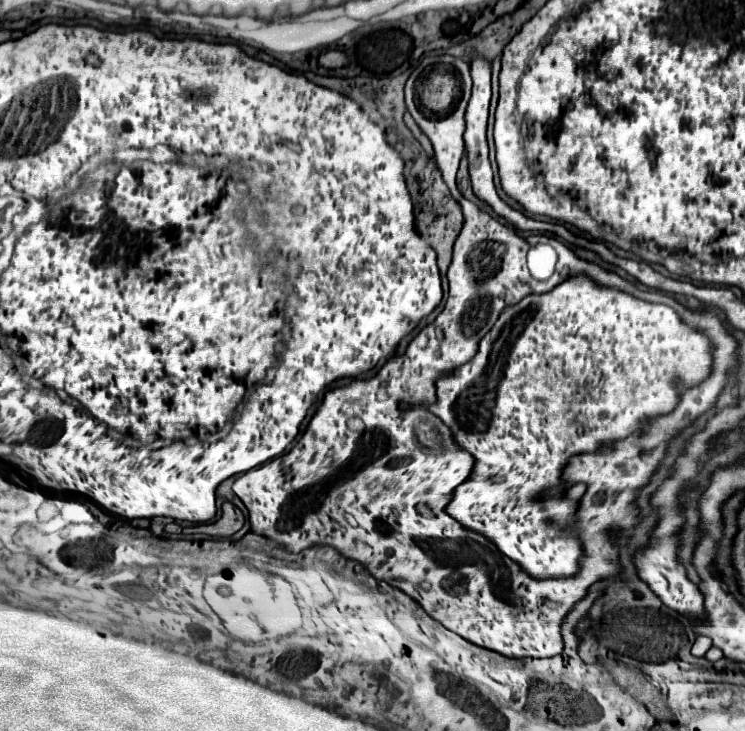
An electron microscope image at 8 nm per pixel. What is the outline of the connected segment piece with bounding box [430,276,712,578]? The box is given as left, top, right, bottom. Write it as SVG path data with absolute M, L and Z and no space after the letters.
M588 276L570 278L568 282L558 284L554 290L550 290L546 294L530 294L522 302L508 306L508 310L498 318L494 328L482 338L478 354L470 362L460 366L454 374L440 378L436 382L438 384L436 386L438 402L434 406L430 406L430 410L446 426L452 428L456 442L476 458L476 464L474 464L470 478L464 484L460 484L458 490L454 490L454 498L452 498L450 506L446 508L448 514L452 518L456 518L468 530L476 530L476 532L484 534L488 540L492 540L502 554L506 554L508 558L518 562L532 578L568 578L568 576L574 576L578 572L578 560L582 556L582 542L578 540L576 532L568 532L566 528L572 524L578 500L586 492L586 486L574 484L574 486L564 490L564 496L556 496L550 500L540 500L540 494L544 490L560 484L562 468L566 466L570 456L580 454L580 452L594 452L600 444L608 444L612 440L618 440L618 438L632 434L632 430L640 430L644 426L646 418L672 410L674 404L678 402L678 390L674 386L674 380L680 378L686 386L694 386L708 376L710 364L712 364L710 340L704 334L700 334L698 330L686 326L672 308L668 308L664 304L650 304L650 302L638 300L626 292L620 292L620 290L600 288Z

